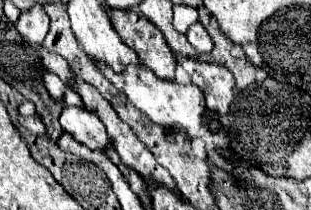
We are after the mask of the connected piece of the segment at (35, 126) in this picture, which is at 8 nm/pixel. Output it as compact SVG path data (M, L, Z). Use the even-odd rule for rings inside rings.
M34 114L34 116L30 116L30 118L20 116L20 124L22 124L28 132L32 132L32 134L36 134L36 136L46 134L46 126L42 124L42 116L40 116L40 114Z

